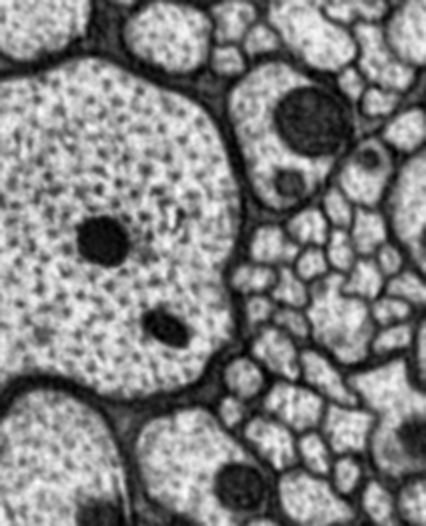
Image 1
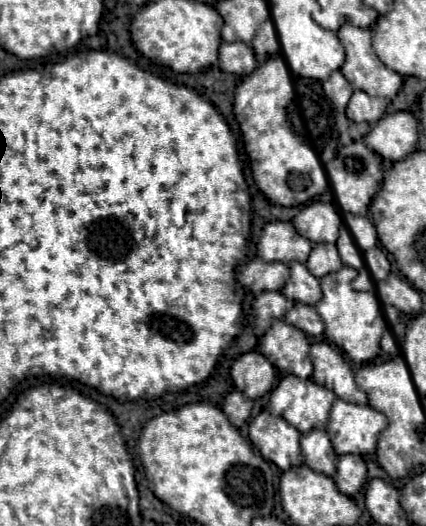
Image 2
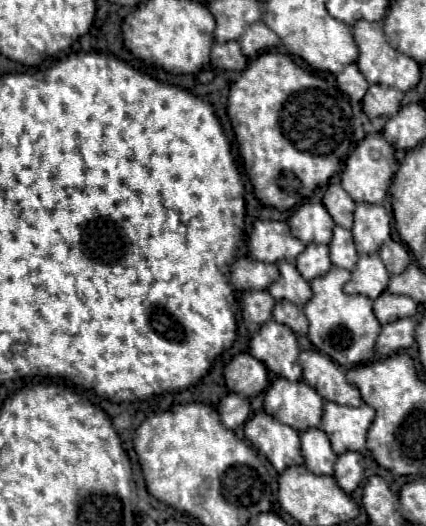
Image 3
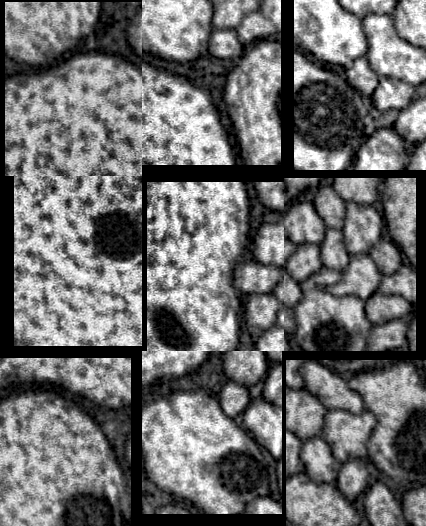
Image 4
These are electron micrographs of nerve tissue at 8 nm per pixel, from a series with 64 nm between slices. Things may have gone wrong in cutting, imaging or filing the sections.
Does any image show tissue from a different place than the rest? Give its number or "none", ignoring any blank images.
none

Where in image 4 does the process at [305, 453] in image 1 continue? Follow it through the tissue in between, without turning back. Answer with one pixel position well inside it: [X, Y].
[317, 457]

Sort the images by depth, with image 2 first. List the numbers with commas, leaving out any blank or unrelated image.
2, 1, 3, 4

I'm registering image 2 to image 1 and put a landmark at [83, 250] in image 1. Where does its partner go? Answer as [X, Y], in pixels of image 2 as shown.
[90, 247]

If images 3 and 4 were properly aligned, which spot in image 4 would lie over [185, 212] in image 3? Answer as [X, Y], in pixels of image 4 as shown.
[189, 218]

